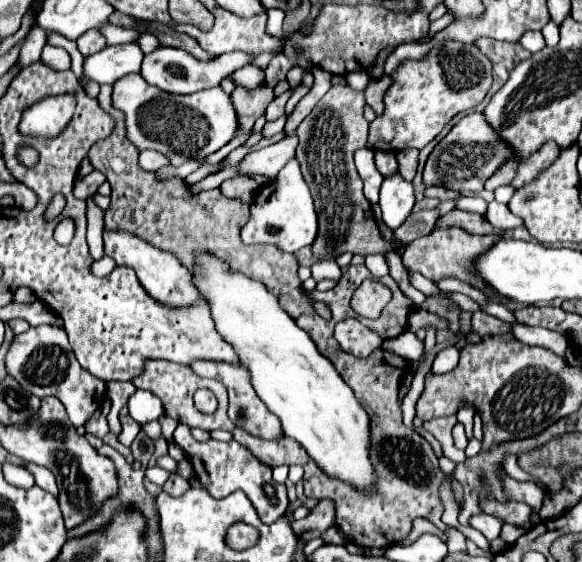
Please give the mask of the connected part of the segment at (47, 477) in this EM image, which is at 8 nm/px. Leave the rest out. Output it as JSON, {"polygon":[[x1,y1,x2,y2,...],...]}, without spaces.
{"polygon":[[29,463,29,465,25,465,25,467,35,475,35,485,39,485,41,489,47,489,47,491,53,493,55,497,59,497,59,489,57,489,55,477,53,477,53,473,51,473,49,469,39,467,39,465,33,465,33,463]]}

